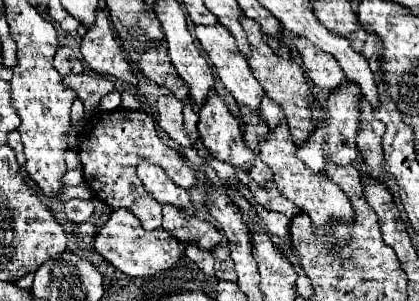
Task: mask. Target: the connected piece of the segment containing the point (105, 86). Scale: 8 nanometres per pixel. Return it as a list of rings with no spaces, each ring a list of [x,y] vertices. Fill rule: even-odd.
[[[86,71],[86,73],[80,73],[80,75],[64,75],[62,83],[76,91],[76,95],[84,101],[86,111],[98,107],[100,99],[106,93],[114,91],[114,83],[108,77],[92,73],[92,71]]]

